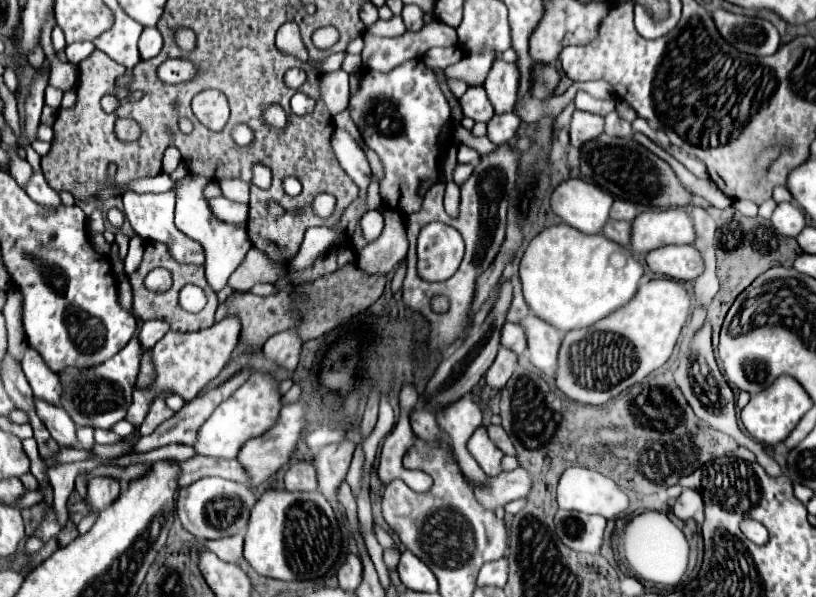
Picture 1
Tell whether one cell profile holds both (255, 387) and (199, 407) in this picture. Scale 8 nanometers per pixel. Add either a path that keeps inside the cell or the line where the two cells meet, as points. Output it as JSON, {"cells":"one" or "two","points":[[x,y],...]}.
{"cells":"two","points":[[193,446],[202,424],[208,420],[212,412],[224,400],[230,398],[242,384],[245,384],[251,375]]}

